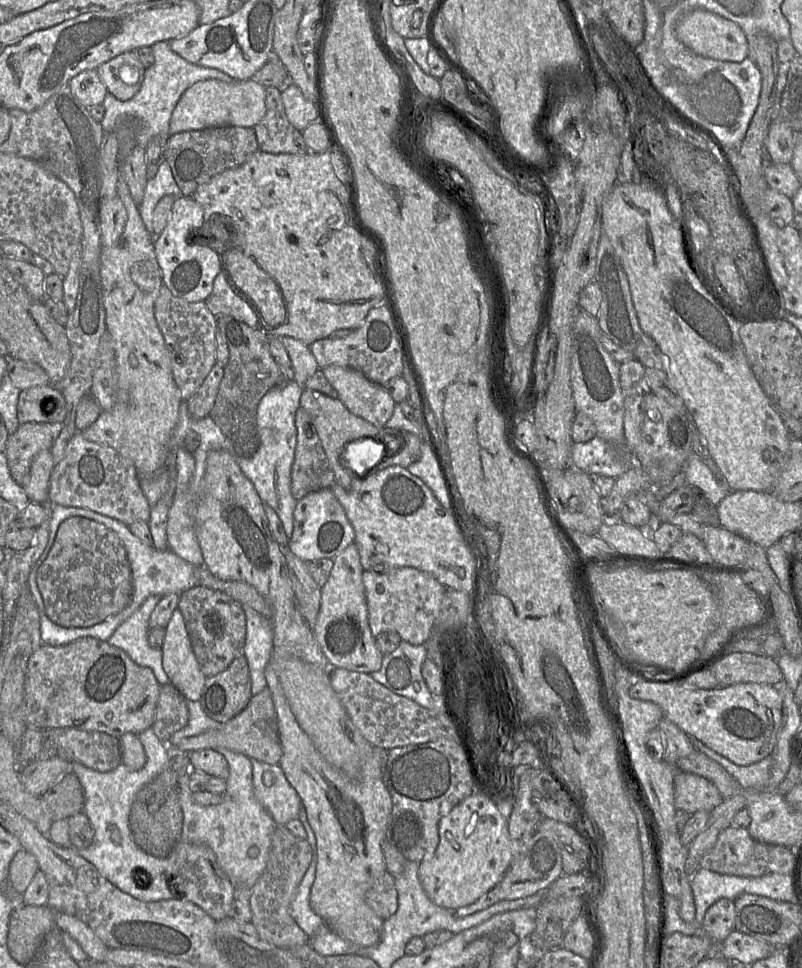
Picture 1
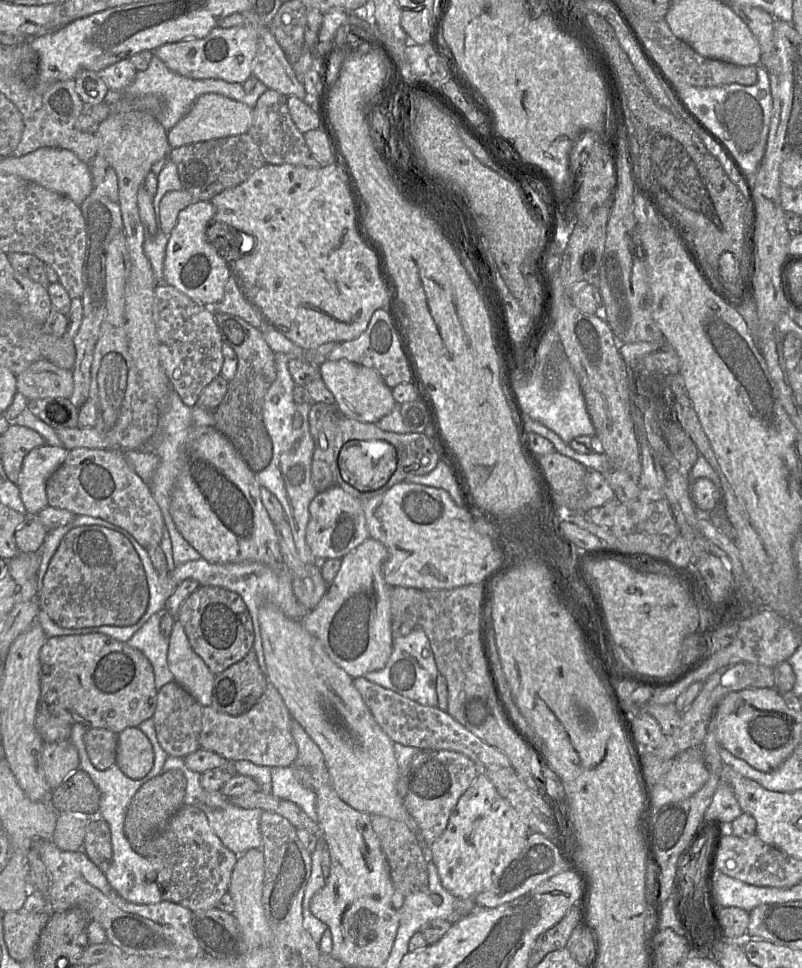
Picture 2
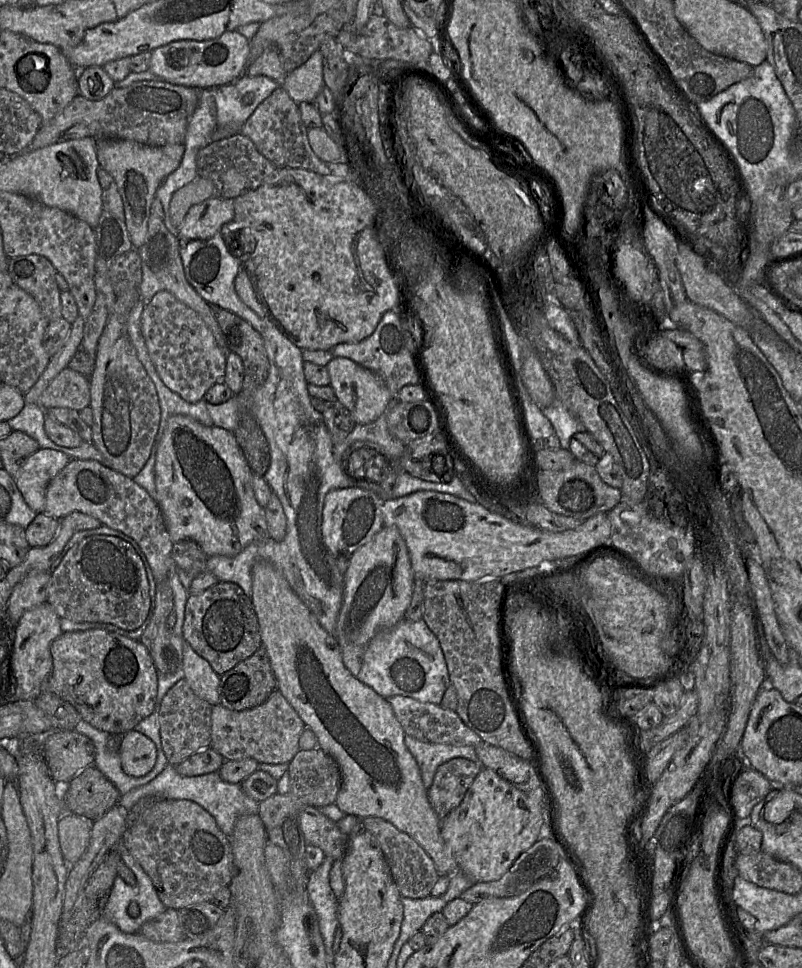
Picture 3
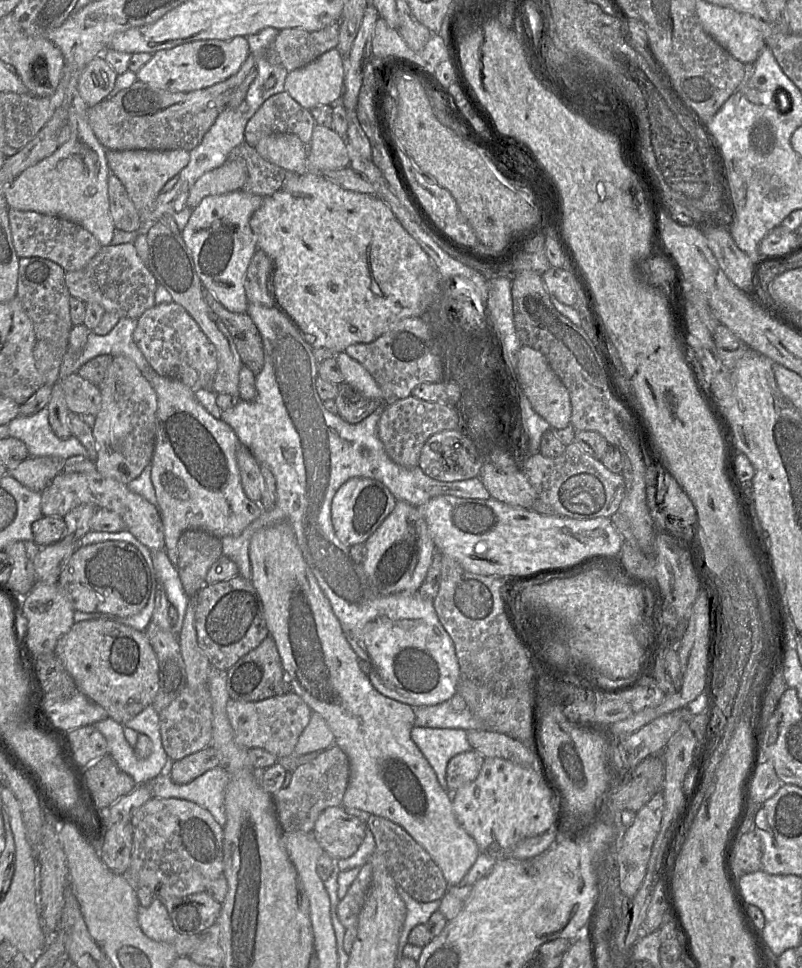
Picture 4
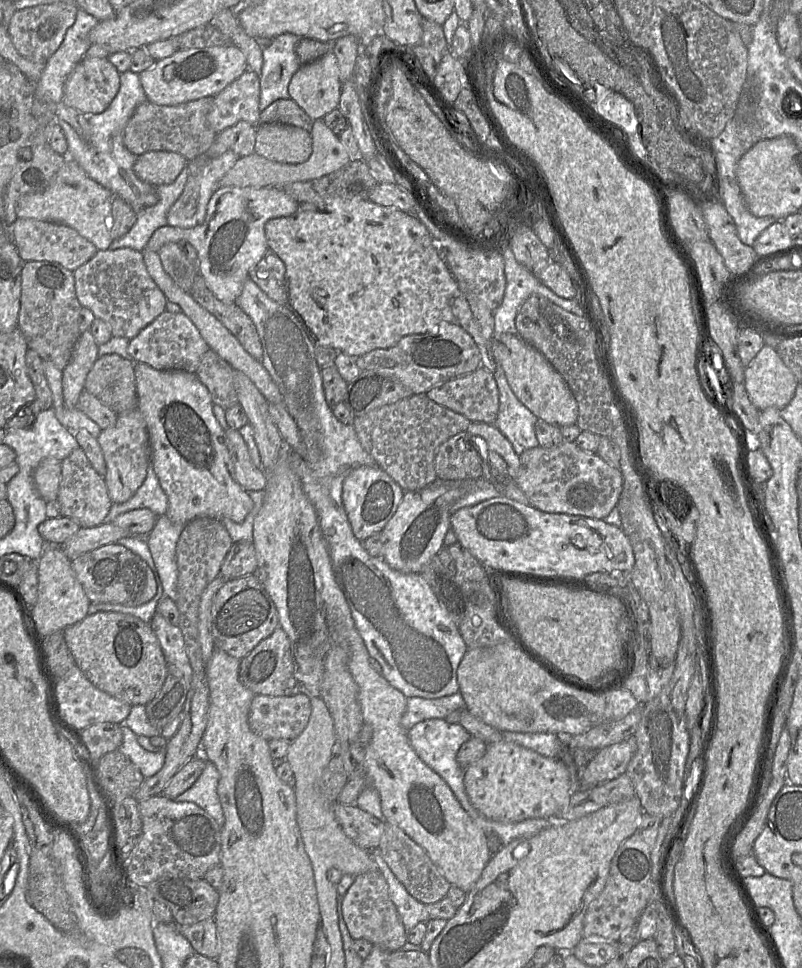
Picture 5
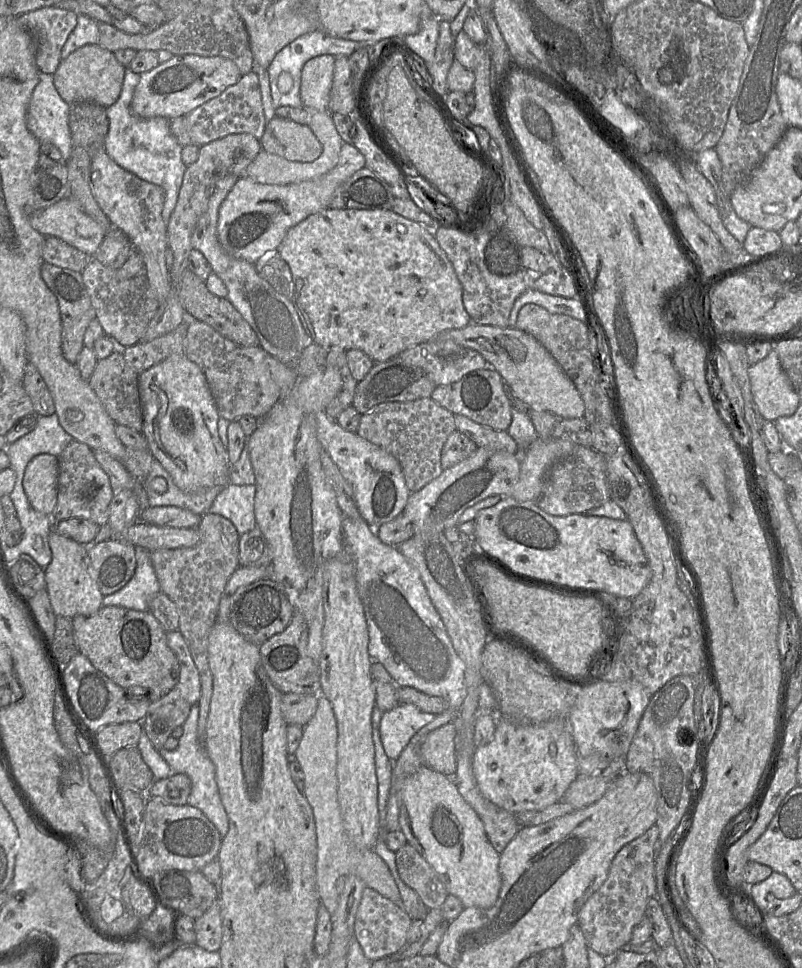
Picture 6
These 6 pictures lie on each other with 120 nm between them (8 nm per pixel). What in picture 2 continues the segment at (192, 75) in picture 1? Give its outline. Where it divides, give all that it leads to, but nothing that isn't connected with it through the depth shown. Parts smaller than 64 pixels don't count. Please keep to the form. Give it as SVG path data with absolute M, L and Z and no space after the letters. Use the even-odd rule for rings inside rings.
M155 54L145 71L137 71L134 81L122 91L114 91L109 88L104 102L108 105L122 100L124 97L136 97L144 94L158 94L165 100L165 109L160 115L160 123L166 131L169 131L190 109L194 101L206 93L217 93L230 99L242 102L252 108L259 97L267 90L267 86L256 78L254 88L247 93L243 84L227 82L221 79L192 79L171 71Z

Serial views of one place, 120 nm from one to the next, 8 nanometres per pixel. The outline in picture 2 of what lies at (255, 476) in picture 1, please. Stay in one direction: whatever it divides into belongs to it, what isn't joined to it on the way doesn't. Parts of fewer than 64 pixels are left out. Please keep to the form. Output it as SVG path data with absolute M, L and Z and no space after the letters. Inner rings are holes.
M275 353L276 379L267 390L262 407L263 424L272 443L272 456L269 465L255 473L255 476L259 485L268 489L280 502L300 559L304 563L320 566L320 561L313 555L306 542L309 505L318 494L311 479L314 450L308 419L311 406L294 400L293 389L296 384L289 373L289 359L284 353Z

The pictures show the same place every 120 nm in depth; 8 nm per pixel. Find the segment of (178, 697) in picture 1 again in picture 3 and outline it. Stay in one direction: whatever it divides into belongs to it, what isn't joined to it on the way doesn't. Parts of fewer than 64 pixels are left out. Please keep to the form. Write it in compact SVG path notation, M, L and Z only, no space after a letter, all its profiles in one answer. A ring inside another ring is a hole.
M184 679L167 691L157 711L160 742L170 765L177 766L191 755L210 747L212 706L197 697Z

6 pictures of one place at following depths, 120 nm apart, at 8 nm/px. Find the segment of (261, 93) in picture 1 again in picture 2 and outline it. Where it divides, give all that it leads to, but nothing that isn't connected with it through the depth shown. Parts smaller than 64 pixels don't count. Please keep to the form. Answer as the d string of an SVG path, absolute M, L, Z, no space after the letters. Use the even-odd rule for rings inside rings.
M217 93L199 96L188 112L168 131L171 148L215 138L247 133L253 121L253 108Z

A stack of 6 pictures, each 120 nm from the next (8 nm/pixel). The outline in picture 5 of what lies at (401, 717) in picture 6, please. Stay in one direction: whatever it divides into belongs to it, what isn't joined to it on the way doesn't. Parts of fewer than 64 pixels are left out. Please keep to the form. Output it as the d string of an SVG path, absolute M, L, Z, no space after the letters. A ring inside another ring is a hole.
M458 691L440 698L407 698L407 707L401 719L401 725L409 731L415 724L434 718L445 719L456 709L465 709L462 694Z

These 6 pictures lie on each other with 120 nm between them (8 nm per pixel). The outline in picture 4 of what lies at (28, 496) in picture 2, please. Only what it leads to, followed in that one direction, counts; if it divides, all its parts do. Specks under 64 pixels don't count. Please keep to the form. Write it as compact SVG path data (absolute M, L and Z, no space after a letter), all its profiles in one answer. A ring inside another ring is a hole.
M28 457L7 474L32 491L43 492L52 479L62 472L63 463L58 457Z

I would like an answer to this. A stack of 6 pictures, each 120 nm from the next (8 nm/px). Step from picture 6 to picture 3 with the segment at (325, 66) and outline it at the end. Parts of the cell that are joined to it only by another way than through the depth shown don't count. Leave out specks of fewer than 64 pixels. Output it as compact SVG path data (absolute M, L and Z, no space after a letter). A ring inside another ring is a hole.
M315 51L304 64L287 73L280 86L296 103L313 103L325 86L321 52Z

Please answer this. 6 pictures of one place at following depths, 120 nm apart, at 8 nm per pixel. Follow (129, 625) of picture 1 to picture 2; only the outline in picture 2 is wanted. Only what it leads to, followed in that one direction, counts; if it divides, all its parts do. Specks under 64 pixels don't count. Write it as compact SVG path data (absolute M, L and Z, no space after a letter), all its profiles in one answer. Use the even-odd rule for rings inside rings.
M152 615L127 641L127 645L140 651L150 662L158 692L165 684L174 682L174 677L167 665L169 640L160 632L160 616Z

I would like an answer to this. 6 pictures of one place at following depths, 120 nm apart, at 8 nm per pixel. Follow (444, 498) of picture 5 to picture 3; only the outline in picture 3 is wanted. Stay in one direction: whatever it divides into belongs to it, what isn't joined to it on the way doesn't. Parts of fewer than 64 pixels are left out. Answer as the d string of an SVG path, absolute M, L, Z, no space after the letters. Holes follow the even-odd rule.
M383 526L373 538L349 556L349 566L344 574L344 593L338 614L334 637L341 650L345 667L357 676L369 641L381 630L394 627L404 619L414 590L414 573L411 568L409 552L399 530L395 526Z

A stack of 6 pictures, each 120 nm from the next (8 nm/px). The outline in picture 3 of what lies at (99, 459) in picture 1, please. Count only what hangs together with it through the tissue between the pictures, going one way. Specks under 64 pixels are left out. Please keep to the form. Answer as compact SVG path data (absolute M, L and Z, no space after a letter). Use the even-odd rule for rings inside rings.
M70 459L46 489L45 514L62 519L72 512L84 513L133 538L147 558L155 583L168 579L170 540L159 505L132 478L95 460Z

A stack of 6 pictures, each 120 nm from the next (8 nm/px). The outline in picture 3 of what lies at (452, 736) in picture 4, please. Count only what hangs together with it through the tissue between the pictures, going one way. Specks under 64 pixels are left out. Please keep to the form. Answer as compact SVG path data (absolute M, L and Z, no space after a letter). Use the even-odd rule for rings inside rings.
M408 735L405 736L404 743L419 766L421 778L426 788L431 786L437 768L450 759L463 757L481 763L475 747L472 746L424 742Z

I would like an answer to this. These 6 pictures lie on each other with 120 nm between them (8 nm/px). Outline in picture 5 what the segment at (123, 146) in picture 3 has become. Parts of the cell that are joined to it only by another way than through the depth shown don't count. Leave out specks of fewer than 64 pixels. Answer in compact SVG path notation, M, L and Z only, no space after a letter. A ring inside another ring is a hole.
M150 151L137 156L133 169L142 181L159 186L172 183L187 163L177 152Z

